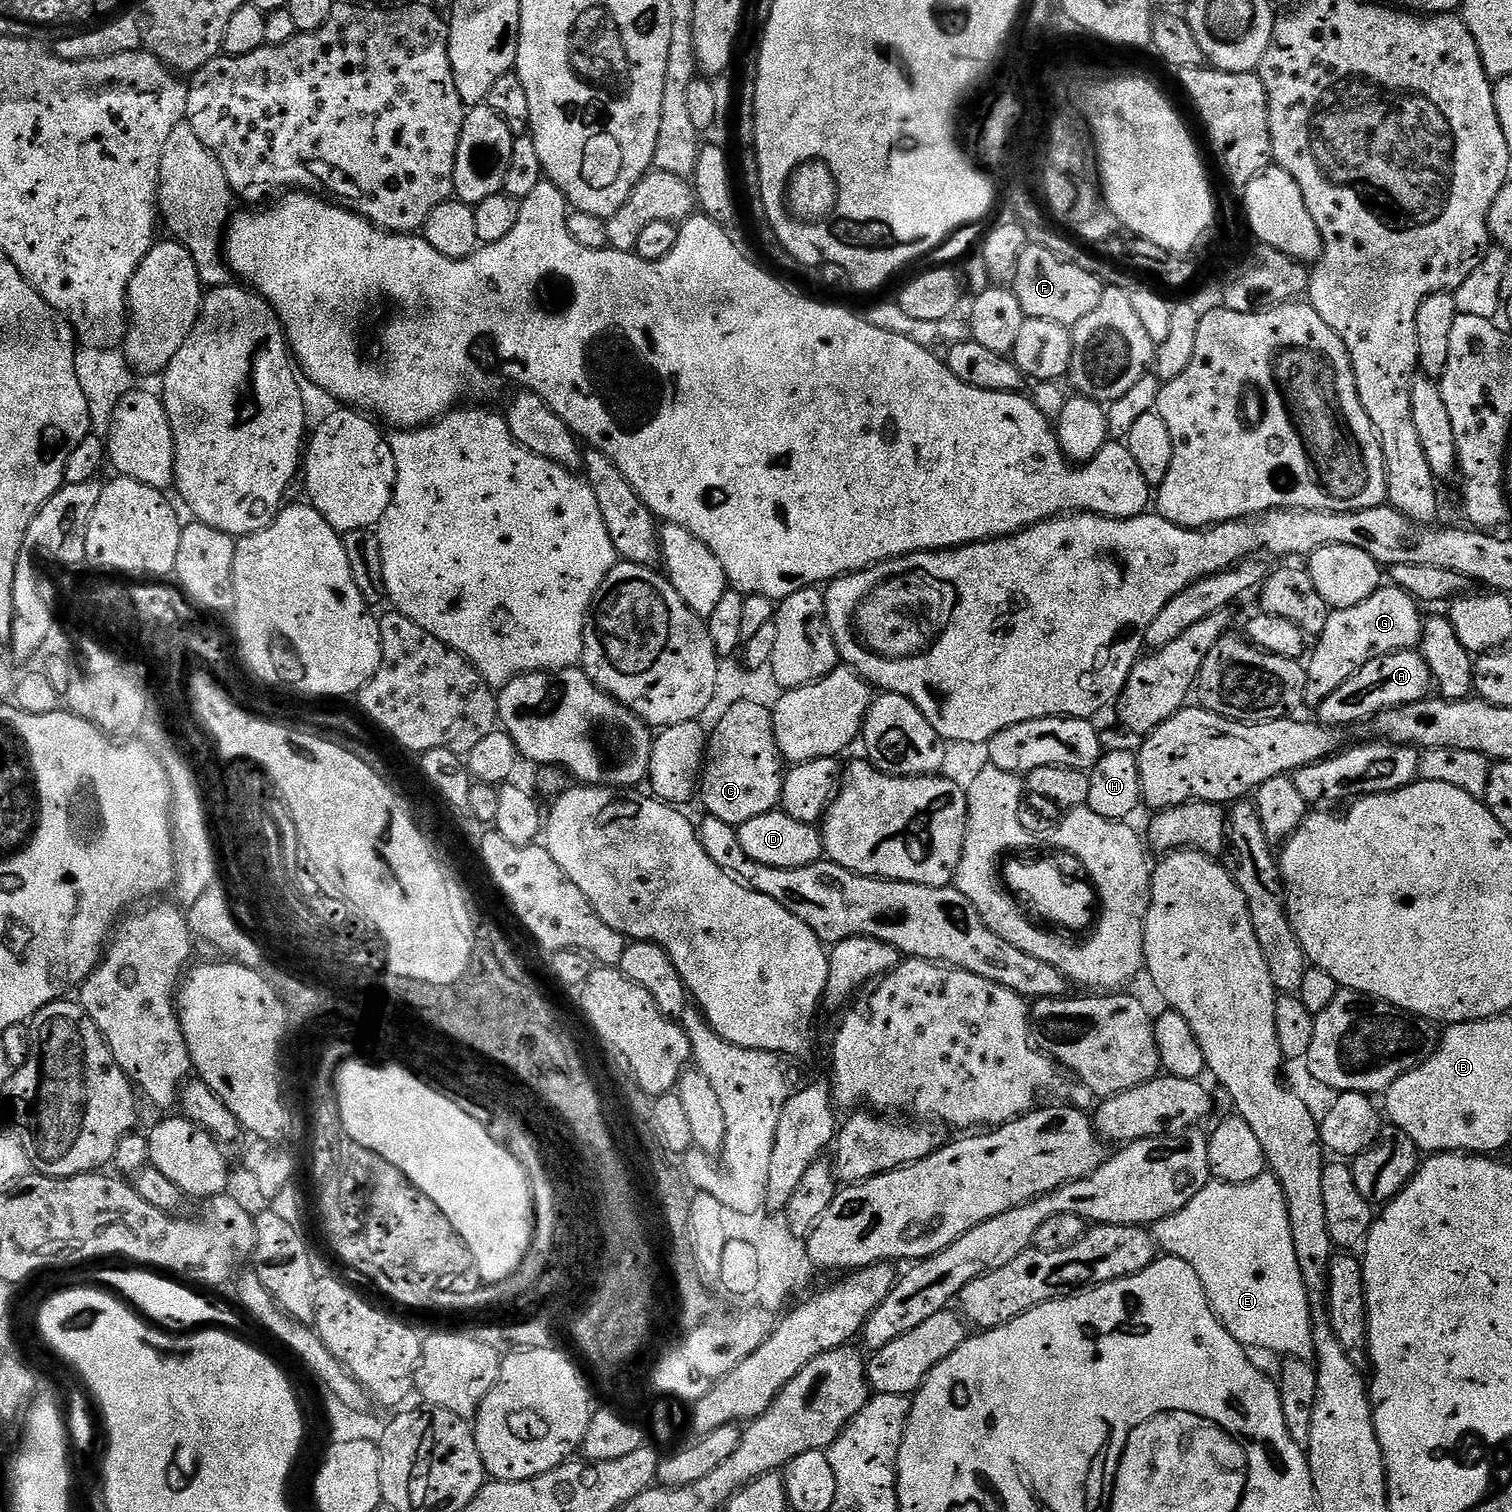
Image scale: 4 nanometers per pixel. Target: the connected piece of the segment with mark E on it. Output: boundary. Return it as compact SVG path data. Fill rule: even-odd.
M1265 1174L1245 1184L1210 1182L1178 1214L1170 1214L1170 1218L1162 1218L1154 1225L1154 1239L1161 1253L1177 1256L1194 1266L1194 1274L1202 1278L1212 1312L1245 1349L1261 1348L1264 1352L1277 1352L1280 1358L1306 1361L1315 1357L1312 1310L1308 1306L1302 1270L1298 1270L1286 1198L1275 1176Z

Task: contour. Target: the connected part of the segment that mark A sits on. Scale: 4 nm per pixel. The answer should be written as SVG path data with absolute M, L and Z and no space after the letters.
M1419 651L1388 652L1384 656L1374 658L1362 666L1330 698L1326 698L1318 705L1319 723L1327 724L1330 728L1343 729L1344 724L1356 724L1359 720L1371 721L1379 712L1385 712L1388 708L1401 708L1407 704L1417 704L1425 699L1433 687L1432 675L1428 664Z

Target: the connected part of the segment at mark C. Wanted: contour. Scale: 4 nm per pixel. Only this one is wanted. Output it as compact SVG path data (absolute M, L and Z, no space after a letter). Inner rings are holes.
M755 699L742 700L719 713L720 721L716 729L711 729L706 740L706 759L702 769L702 779L698 785L699 799L704 799L704 812L714 818L722 818L722 822L739 826L750 822L750 818L758 818L758 814L773 811L780 803L786 761L780 755L778 742L774 738L772 725L772 709L766 708L761 701Z

